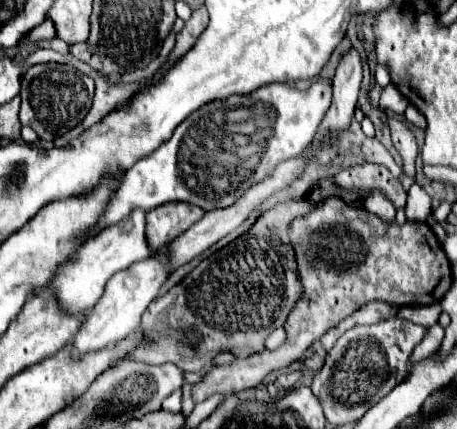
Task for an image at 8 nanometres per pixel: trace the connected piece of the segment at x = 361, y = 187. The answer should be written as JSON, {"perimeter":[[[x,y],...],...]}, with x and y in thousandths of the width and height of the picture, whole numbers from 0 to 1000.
{"perimeter":[[[790,382],[777,392],[759,392],[733,406],[733,434],[742,443],[772,443],[786,452],[834,443],[860,476],[873,480],[882,480],[891,466],[891,448],[877,434],[877,420],[829,382]]]}

